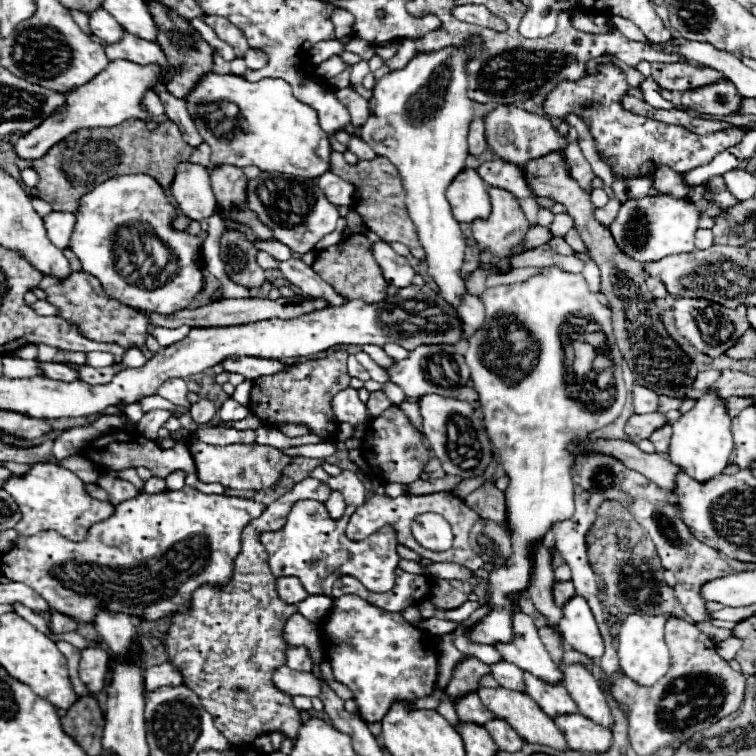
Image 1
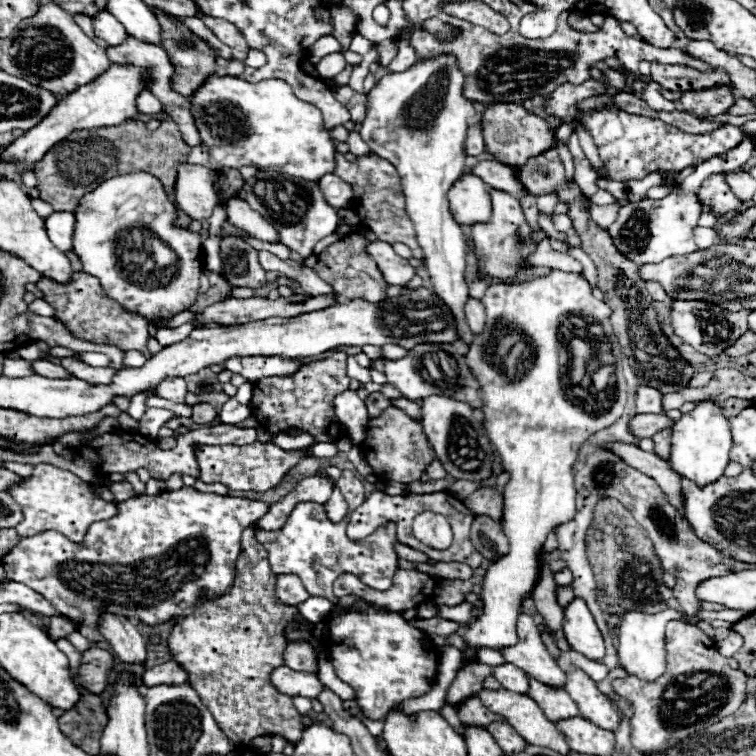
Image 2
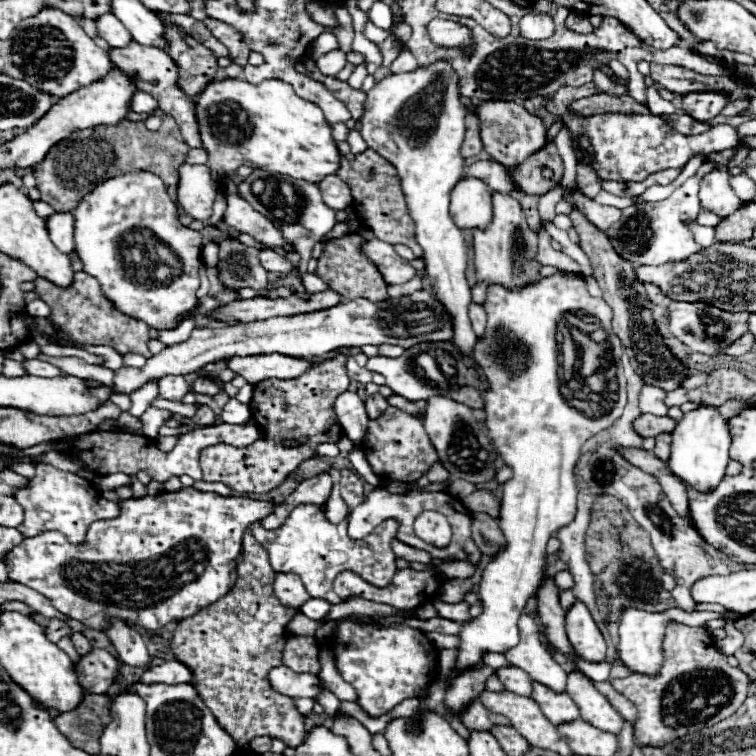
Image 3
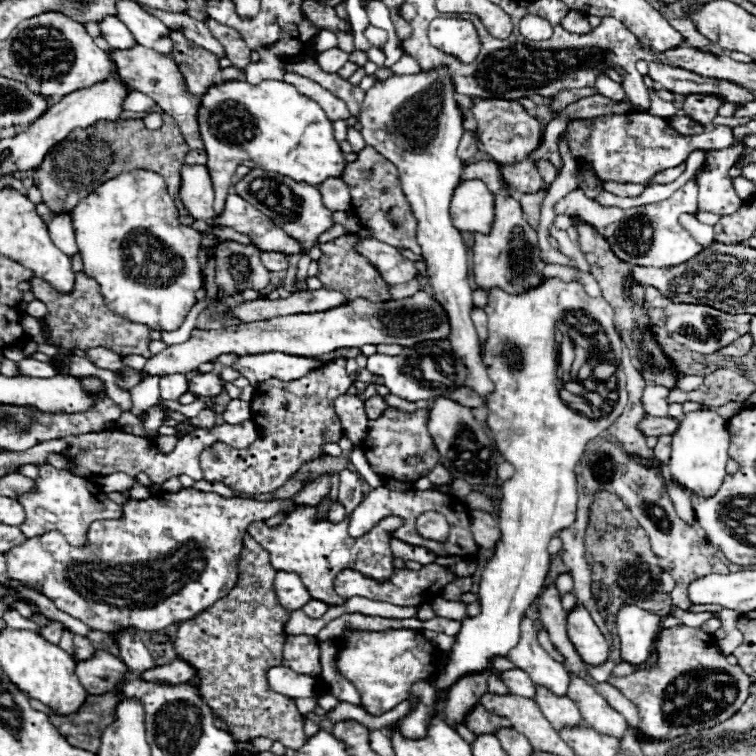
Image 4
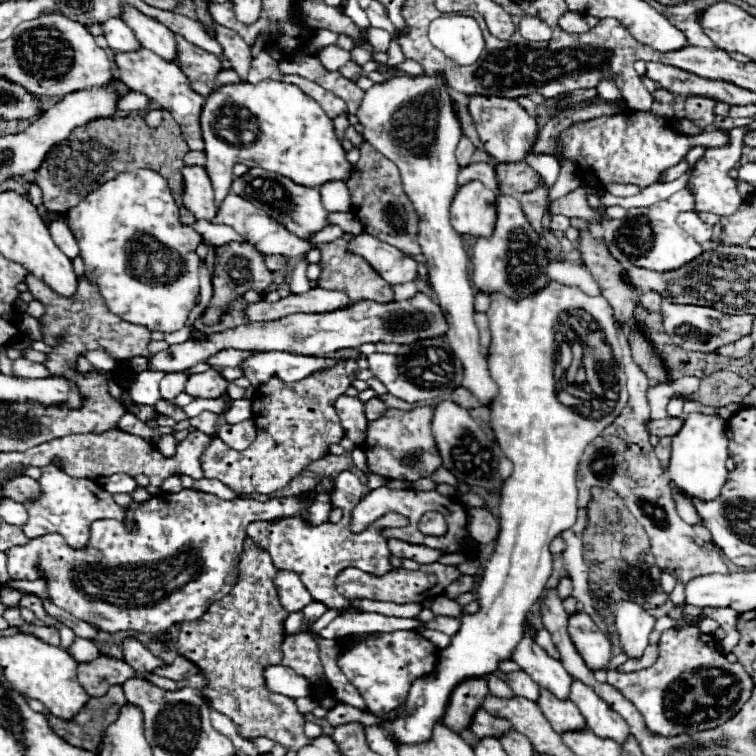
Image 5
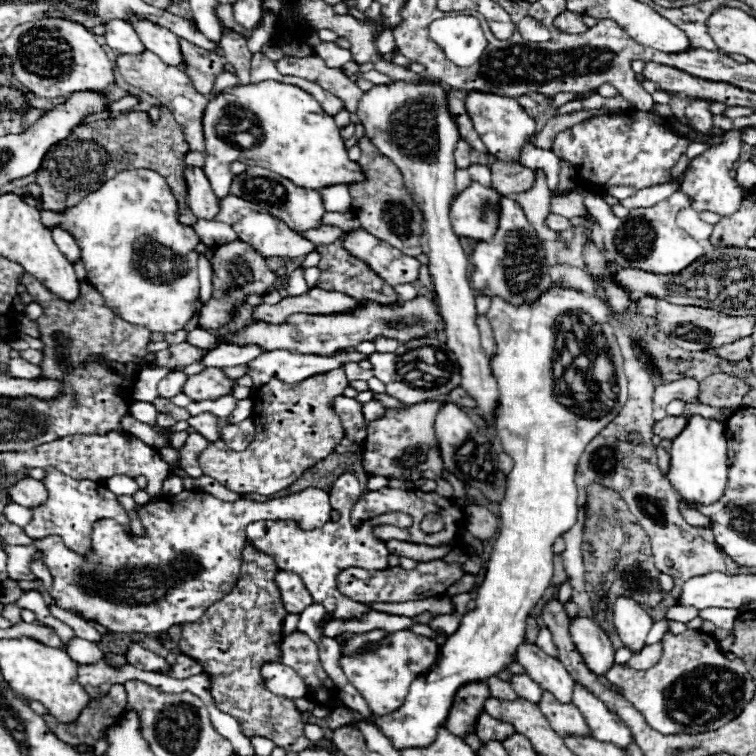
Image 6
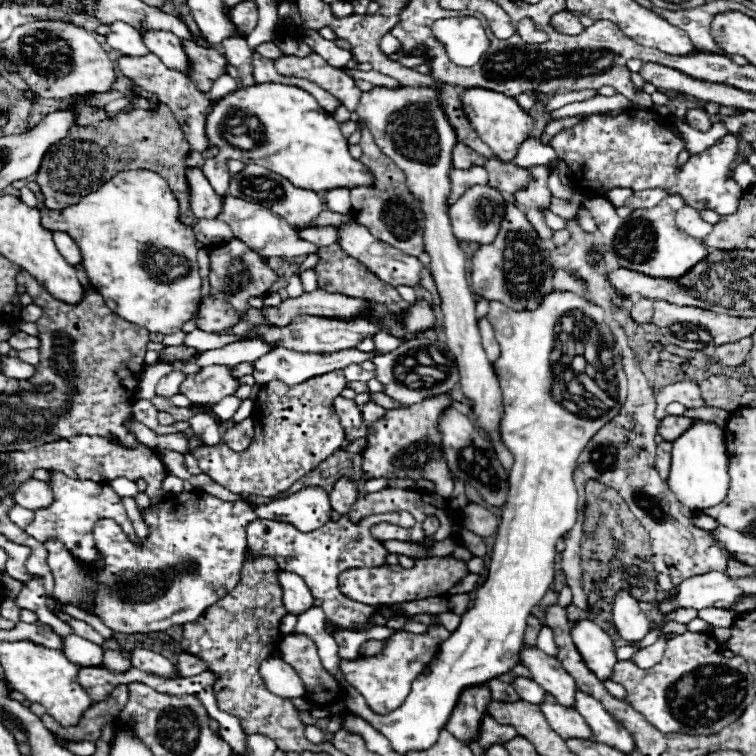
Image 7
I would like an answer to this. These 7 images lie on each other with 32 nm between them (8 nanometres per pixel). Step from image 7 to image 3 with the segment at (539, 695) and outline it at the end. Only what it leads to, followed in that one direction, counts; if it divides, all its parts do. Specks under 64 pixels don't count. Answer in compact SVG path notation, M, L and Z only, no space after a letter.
M500 668L496 670L496 676L502 684L506 684L508 692L514 692L518 696L532 696L532 680L526 672L522 672L520 668Z

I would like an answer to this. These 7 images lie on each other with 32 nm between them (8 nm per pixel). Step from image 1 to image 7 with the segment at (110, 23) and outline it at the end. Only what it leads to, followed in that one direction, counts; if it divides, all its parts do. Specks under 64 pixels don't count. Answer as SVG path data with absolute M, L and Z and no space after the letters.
M114 22L110 24L110 34L106 36L106 42L126 56L144 56L150 50L146 48L142 36L138 30L128 26L126 22Z

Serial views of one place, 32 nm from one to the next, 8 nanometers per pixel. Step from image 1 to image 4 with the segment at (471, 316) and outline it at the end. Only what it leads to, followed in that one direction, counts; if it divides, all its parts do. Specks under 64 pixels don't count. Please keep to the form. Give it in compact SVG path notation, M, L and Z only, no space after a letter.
M474 308L474 312L472 312L472 320L474 320L474 326L478 328L480 342L486 342L486 340L488 340L488 318L486 318L486 312Z

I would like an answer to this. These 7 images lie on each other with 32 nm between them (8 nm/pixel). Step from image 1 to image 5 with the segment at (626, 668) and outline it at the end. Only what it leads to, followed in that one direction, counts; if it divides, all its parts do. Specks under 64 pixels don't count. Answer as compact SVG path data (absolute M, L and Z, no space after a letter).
M620 600L616 604L616 632L620 636L622 650L630 658L640 658L648 646L648 634L652 632L656 618L634 602Z

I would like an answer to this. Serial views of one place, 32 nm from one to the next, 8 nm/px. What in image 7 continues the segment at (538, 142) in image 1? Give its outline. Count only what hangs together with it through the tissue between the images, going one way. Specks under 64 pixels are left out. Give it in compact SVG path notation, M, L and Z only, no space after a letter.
M466 88L462 92L460 100L462 100L464 116L470 118L472 128L476 130L480 140L484 144L488 144L500 160L504 160L504 162L512 160L516 156L518 144L522 144L524 140L530 138L534 120L518 106L518 102L512 96L506 96L502 92L490 92L486 88Z

